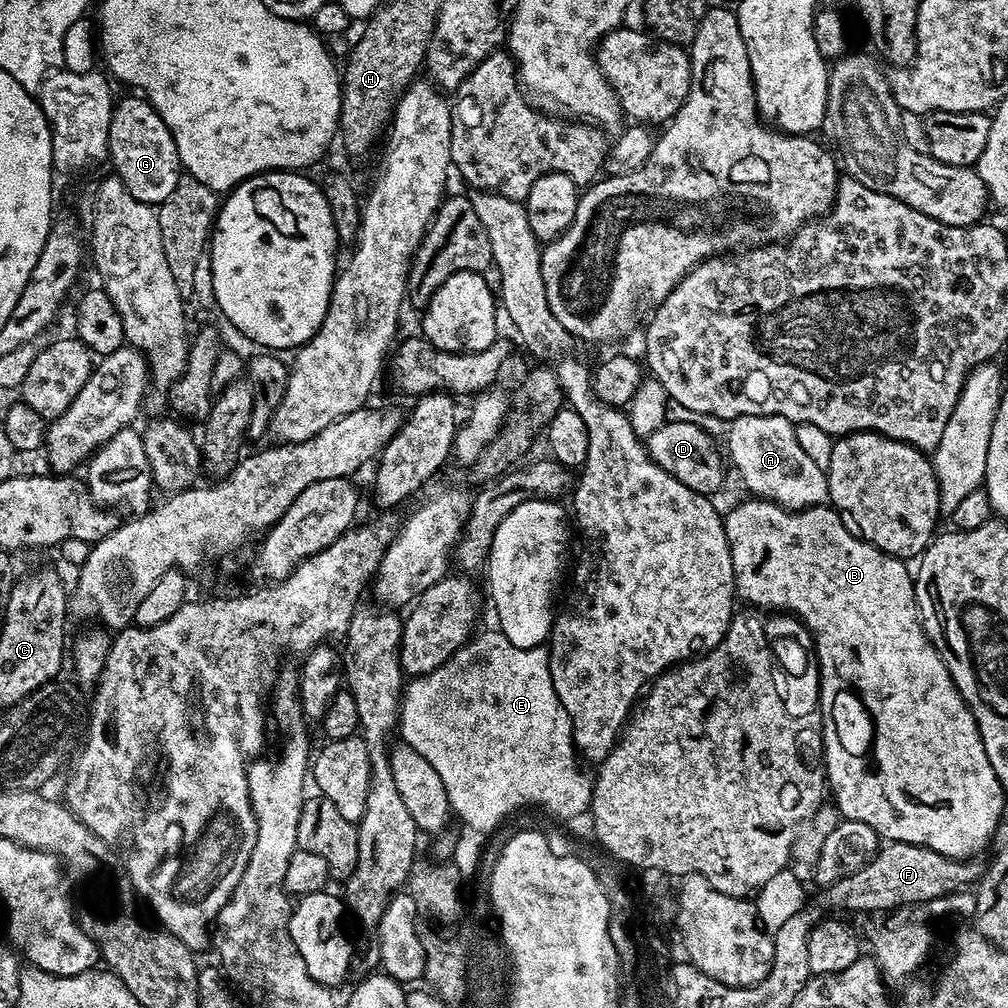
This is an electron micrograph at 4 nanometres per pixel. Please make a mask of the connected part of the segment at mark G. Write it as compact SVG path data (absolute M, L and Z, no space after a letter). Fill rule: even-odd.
M130 94L132 96L120 99L113 107L114 112L111 118L109 130L109 161L113 162L113 171L128 190L140 202L146 202L153 206L158 206L162 201L170 196L177 188L177 182L182 175L180 159L178 158L177 147L174 145L172 131L162 122L162 118L149 101L142 96Z

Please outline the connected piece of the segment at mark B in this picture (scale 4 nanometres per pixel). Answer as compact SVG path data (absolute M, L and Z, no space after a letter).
M747 499L734 505L724 516L730 558L734 562L736 594L741 601L748 603L745 605L756 610L787 610L812 633L814 655L820 673L818 713L820 712L821 718L824 719L823 771L826 773L831 799L832 796L836 799L835 811L845 820L866 822L875 830L876 835L885 841L910 842L955 860L966 860L980 854L976 852L982 851L996 832L996 819L1004 812L1006 793L994 774L994 766L990 766L990 758L986 758L986 746L982 746L974 714L954 686L938 650L924 633L924 626L920 623L920 611L916 608L916 585L909 565L898 556L878 550L857 535L846 523L845 517L831 506L789 510L769 500Z

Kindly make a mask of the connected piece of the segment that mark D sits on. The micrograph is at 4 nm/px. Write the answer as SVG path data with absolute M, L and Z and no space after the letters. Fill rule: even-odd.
M667 421L660 429L646 437L646 447L648 457L650 457L656 465L662 470L666 470L666 474L670 474L674 478L678 478L678 482L682 482L682 486L686 486L692 492L697 492L700 496L709 498L715 497L715 492L724 484L724 464L726 468L726 460L716 449L716 440L714 436L707 432L704 428L690 421Z

